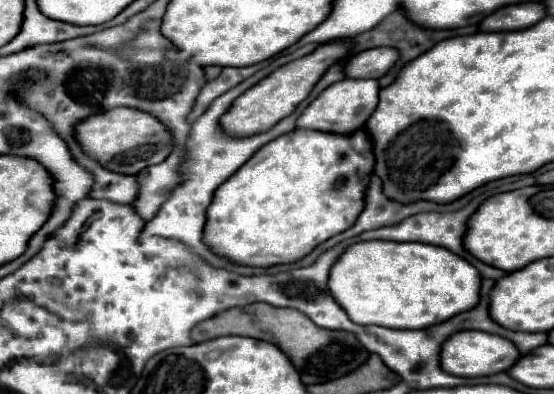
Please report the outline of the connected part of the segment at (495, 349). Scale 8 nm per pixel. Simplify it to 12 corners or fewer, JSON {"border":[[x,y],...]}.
{"border":[[481,330],[453,334],[441,366],[453,376],[509,370],[519,348]]}

